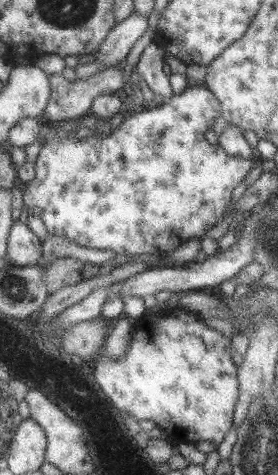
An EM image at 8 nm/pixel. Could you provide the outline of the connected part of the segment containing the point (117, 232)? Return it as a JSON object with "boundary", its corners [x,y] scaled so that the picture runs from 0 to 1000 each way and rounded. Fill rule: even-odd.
{"boundary":[[[680,181],[662,194],[629,198],[615,208],[554,229],[486,227],[457,234],[446,255],[388,284],[349,288],[317,286],[299,293],[273,293],[266,276],[227,276],[223,272],[187,272],[162,288],[147,307],[133,339],[126,341],[129,371],[79,389],[83,423],[90,425],[90,451],[137,455],[165,476],[173,493],[234,497],[245,505],[266,507],[281,518],[331,522],[338,526],[399,526],[417,535],[457,539],[511,539],[511,535],[594,537],[615,526],[633,526],[687,499],[734,501],[784,465],[802,459],[802,451],[831,438],[835,404],[842,396],[878,379],[878,373],[917,347],[914,335],[856,335],[827,328],[791,305],[748,301],[734,282],[763,269],[770,253],[795,242],[791,215],[759,189],[734,183]]]}

